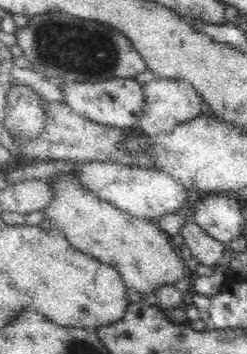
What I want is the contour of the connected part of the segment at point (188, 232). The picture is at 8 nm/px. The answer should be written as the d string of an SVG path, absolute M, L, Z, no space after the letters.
M186 223L181 234L199 264L216 266L224 256L226 246L206 234L196 223Z

